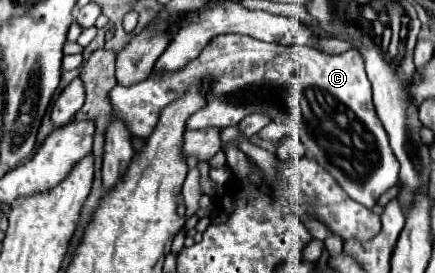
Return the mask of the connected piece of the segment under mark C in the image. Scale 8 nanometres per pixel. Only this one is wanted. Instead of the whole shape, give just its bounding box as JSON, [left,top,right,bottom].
[110,34,398,208]

